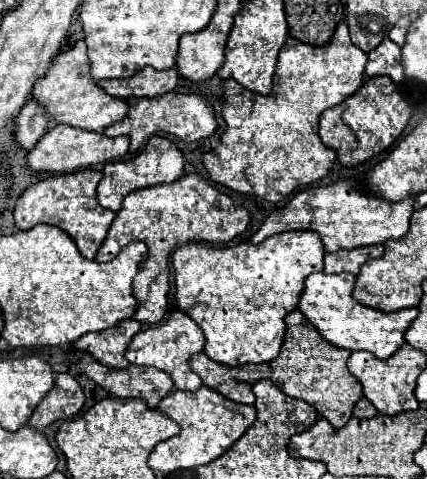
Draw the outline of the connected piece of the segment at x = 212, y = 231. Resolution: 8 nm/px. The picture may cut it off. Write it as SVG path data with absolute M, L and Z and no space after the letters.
M188 173L170 185L152 185L126 195L122 209L116 213L108 237L96 255L96 261L110 261L130 241L144 241L148 245L148 259L132 283L138 299L134 319L140 323L158 323L166 315L168 307L170 255L174 249L188 241L230 241L236 235L242 235L248 223L248 209L236 205L228 195L212 187L202 175Z

